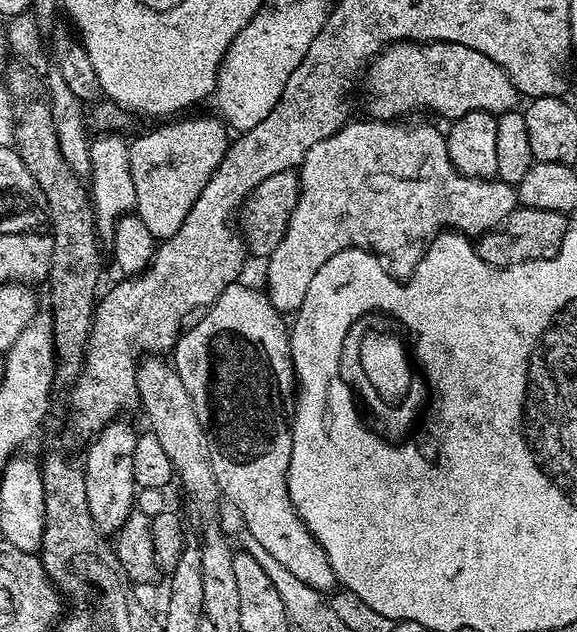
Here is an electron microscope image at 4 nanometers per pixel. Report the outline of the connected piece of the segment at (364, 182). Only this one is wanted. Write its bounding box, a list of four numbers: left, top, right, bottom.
[266,118,518,314]

